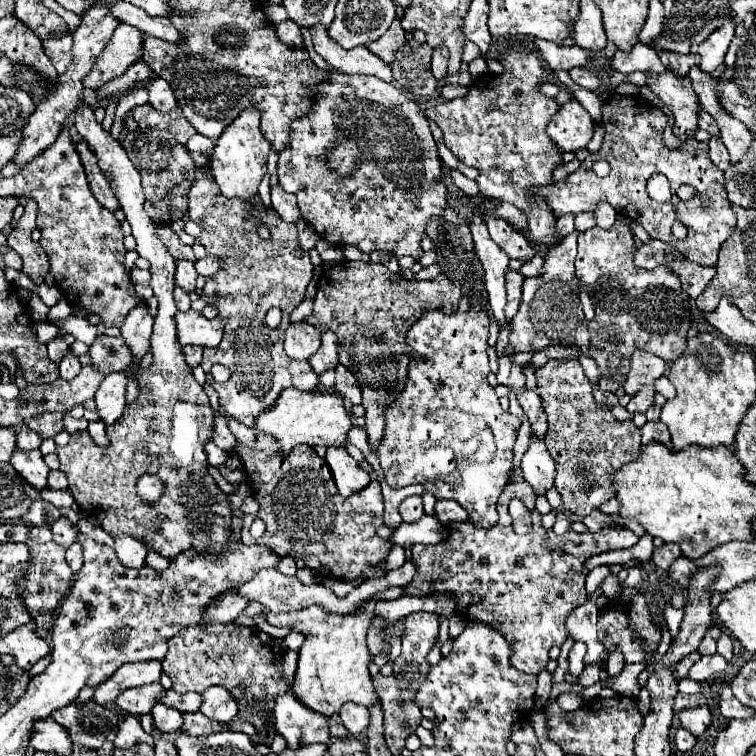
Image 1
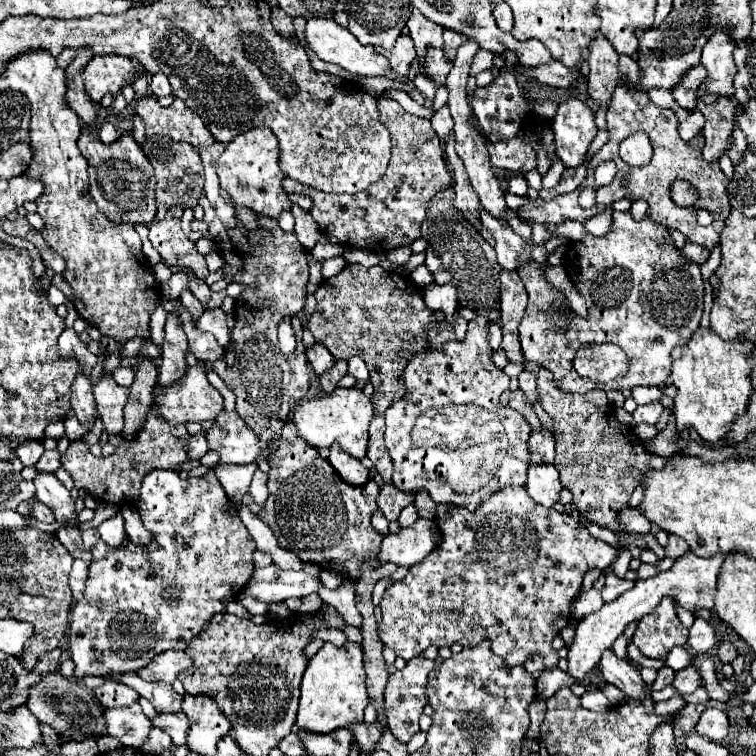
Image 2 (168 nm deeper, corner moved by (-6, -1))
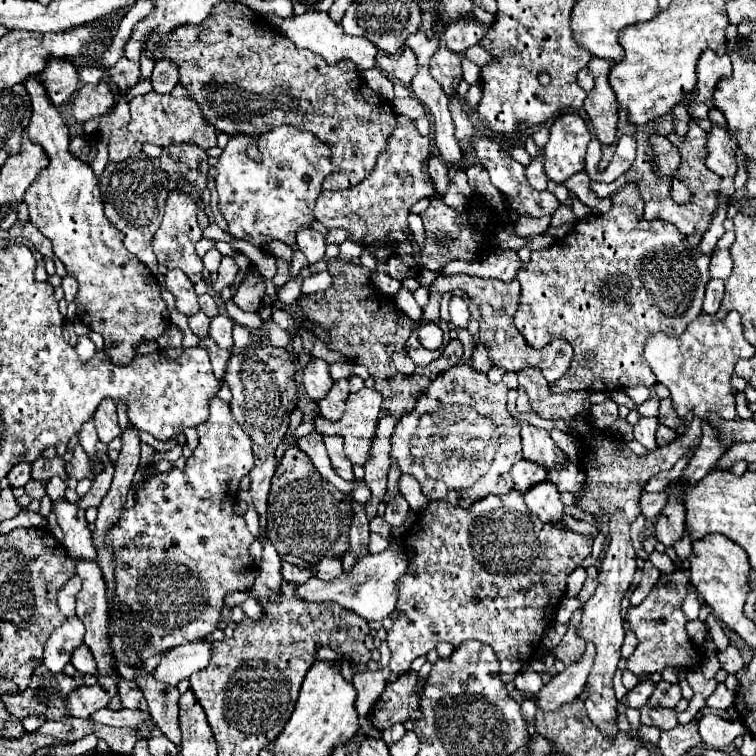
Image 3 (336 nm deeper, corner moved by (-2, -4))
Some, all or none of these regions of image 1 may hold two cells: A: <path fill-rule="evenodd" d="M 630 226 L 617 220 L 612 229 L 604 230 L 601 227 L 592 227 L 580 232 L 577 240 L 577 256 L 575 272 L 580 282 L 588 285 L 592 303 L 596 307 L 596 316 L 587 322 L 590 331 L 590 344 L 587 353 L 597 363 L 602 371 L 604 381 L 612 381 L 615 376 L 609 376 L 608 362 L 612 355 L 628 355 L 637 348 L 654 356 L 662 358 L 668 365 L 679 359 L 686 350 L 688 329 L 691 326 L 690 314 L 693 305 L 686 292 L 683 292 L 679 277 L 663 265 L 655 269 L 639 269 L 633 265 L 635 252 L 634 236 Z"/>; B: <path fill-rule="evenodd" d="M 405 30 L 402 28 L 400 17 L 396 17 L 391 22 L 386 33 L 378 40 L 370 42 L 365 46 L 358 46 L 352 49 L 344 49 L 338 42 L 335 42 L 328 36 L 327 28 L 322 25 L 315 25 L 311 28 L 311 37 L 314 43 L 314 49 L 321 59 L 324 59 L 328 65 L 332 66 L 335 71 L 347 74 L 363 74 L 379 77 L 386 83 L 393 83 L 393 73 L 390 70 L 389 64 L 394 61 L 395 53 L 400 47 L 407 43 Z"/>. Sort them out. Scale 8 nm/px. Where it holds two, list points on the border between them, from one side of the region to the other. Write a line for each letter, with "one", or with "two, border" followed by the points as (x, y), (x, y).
A: one
B: two, border (365, 45), (371, 52), (388, 64)

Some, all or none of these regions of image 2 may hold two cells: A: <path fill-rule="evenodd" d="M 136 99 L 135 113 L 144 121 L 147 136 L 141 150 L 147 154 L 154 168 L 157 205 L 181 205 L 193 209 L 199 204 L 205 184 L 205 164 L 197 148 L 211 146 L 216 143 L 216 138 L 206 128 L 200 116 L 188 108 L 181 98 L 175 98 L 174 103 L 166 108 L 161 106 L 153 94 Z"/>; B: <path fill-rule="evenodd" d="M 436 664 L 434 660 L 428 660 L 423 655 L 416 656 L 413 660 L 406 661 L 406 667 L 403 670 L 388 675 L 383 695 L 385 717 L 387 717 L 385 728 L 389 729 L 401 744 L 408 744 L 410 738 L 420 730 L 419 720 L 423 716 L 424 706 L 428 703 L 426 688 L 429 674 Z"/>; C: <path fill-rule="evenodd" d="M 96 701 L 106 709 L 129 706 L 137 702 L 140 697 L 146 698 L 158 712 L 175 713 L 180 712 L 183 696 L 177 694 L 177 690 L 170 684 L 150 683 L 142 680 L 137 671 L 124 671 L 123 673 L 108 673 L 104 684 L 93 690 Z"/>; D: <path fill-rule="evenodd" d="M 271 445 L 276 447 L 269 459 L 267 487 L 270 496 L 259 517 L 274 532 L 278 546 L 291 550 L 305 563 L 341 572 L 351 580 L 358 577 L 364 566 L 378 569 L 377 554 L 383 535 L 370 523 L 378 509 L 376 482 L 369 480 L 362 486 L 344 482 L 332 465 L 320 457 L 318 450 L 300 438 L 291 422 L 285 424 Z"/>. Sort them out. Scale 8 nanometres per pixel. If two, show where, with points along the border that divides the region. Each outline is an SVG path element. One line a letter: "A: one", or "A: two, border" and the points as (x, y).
A: two, border (147, 137), (149, 135), (161, 134), (170, 137), (174, 141), (186, 141), (196, 148)
B: one
C: two, border (106, 677), (131, 687), (140, 696)
D: one

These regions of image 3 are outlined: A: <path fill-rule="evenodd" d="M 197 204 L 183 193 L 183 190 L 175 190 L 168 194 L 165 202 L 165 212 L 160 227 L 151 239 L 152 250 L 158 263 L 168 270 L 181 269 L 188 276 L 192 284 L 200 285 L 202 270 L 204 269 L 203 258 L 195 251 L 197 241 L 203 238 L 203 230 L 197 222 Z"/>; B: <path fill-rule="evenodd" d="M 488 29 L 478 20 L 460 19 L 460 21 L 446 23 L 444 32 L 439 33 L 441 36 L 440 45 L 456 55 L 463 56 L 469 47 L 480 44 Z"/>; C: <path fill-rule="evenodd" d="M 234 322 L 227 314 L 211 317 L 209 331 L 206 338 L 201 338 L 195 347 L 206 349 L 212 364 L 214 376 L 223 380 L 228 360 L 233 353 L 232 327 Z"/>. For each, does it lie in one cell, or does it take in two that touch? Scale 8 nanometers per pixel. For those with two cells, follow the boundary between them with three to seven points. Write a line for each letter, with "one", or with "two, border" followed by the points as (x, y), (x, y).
A: one
B: one
C: two, border (207, 337), (211, 338), (220, 347), (231, 350)

